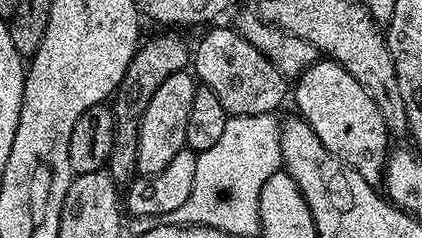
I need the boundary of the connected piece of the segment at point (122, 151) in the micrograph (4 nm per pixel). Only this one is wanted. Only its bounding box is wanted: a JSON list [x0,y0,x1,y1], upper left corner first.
[105,34,189,181]

